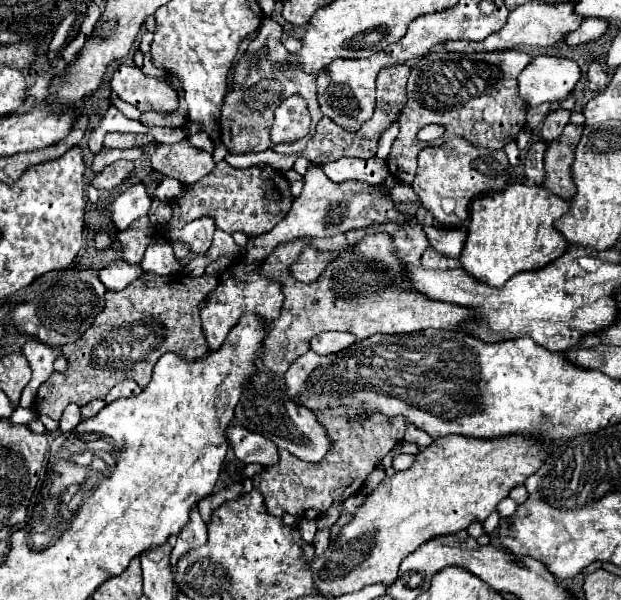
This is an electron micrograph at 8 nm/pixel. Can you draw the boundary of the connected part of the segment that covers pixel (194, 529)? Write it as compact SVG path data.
M195 503L193 509L191 509L191 513L189 513L189 523L177 535L177 543L175 543L173 553L171 553L171 565L175 565L175 561L183 553L187 553L191 549L197 549L205 541L207 541L207 525L203 523L203 519L199 515L199 509L197 509L197 503Z

